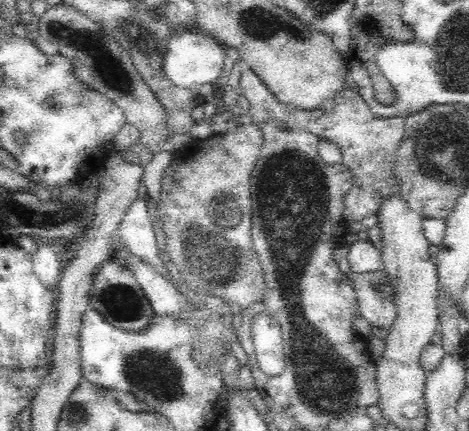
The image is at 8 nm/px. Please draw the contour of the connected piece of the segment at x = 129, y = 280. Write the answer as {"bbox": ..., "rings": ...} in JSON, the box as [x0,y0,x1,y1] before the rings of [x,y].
{"bbox":[87,261,154,332],"rings":[[[108,261],[94,274],[93,279],[94,285],[90,291],[90,303],[87,308],[99,311],[110,325],[129,332],[139,332],[152,321],[154,310],[130,269]]]}

